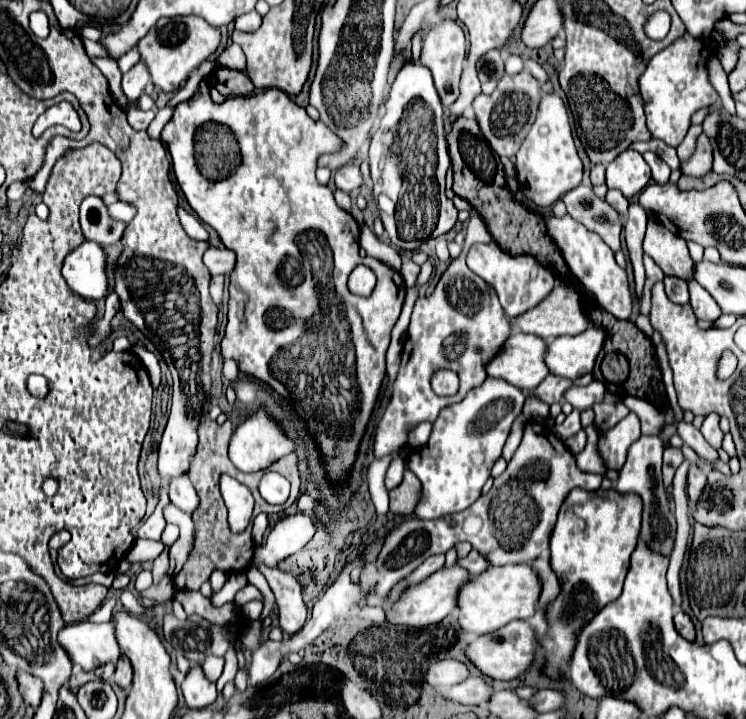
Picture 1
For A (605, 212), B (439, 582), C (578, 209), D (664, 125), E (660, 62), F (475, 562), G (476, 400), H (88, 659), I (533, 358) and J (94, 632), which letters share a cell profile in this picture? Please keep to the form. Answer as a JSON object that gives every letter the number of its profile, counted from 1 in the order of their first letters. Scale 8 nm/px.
{"A":1,"B":2,"C":1,"D":3,"E":3,"F":4,"G":5,"H":6,"I":7,"J":6}

